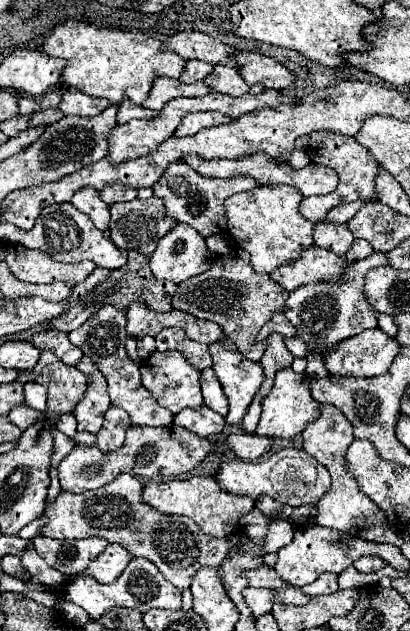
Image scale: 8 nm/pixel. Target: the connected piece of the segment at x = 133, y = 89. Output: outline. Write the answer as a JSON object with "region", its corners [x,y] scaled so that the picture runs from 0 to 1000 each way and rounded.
{"region":[[[166,32],[127,48],[107,63],[102,82],[132,92],[166,95],[166,105],[151,114],[151,127],[190,139],[205,149],[263,155],[273,165],[293,165],[312,155],[327,165],[346,165],[380,124],[439,124],[449,114],[454,95],[429,82],[395,79],[395,67],[341,51],[302,51],[268,44],[234,44],[210,35]]]}

